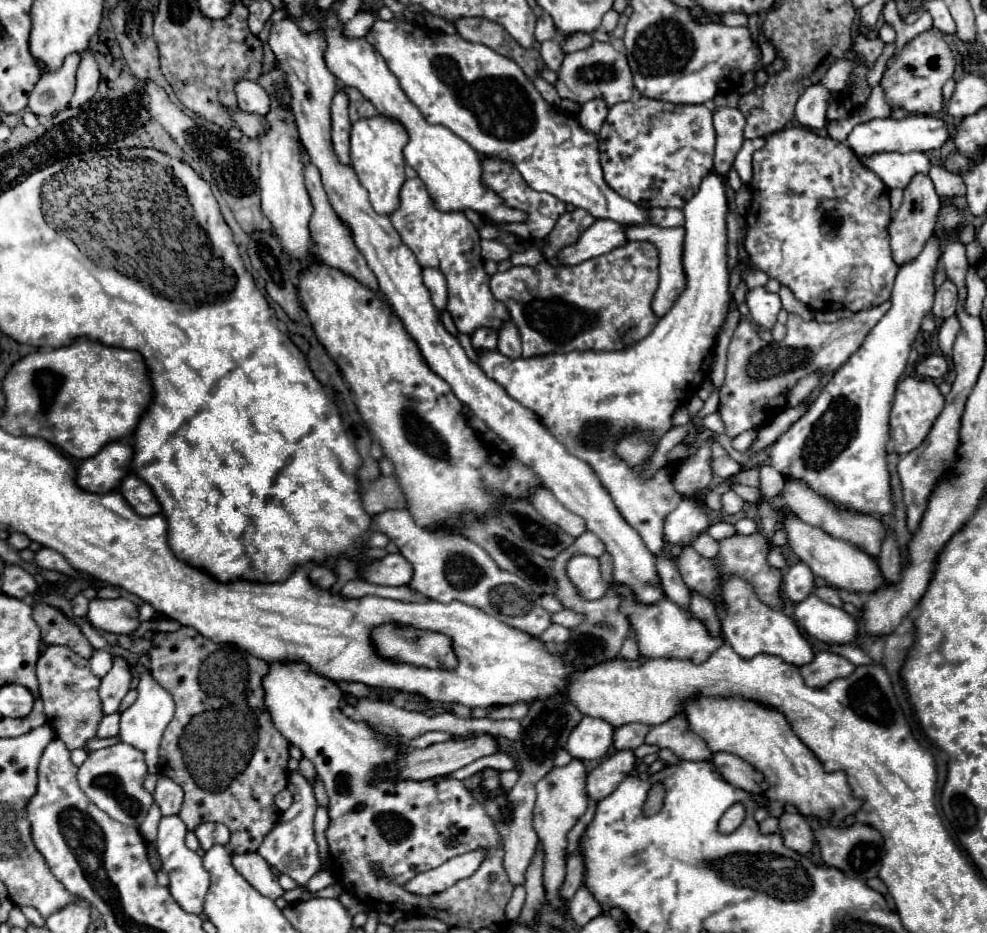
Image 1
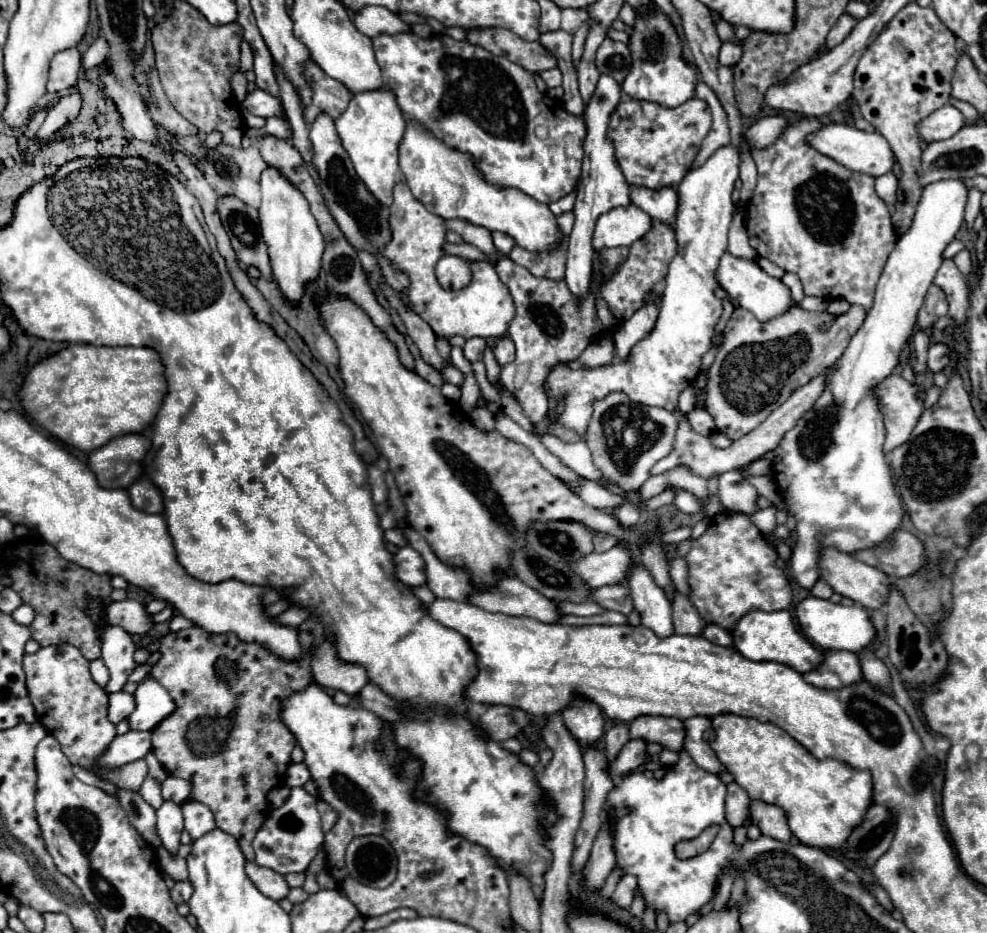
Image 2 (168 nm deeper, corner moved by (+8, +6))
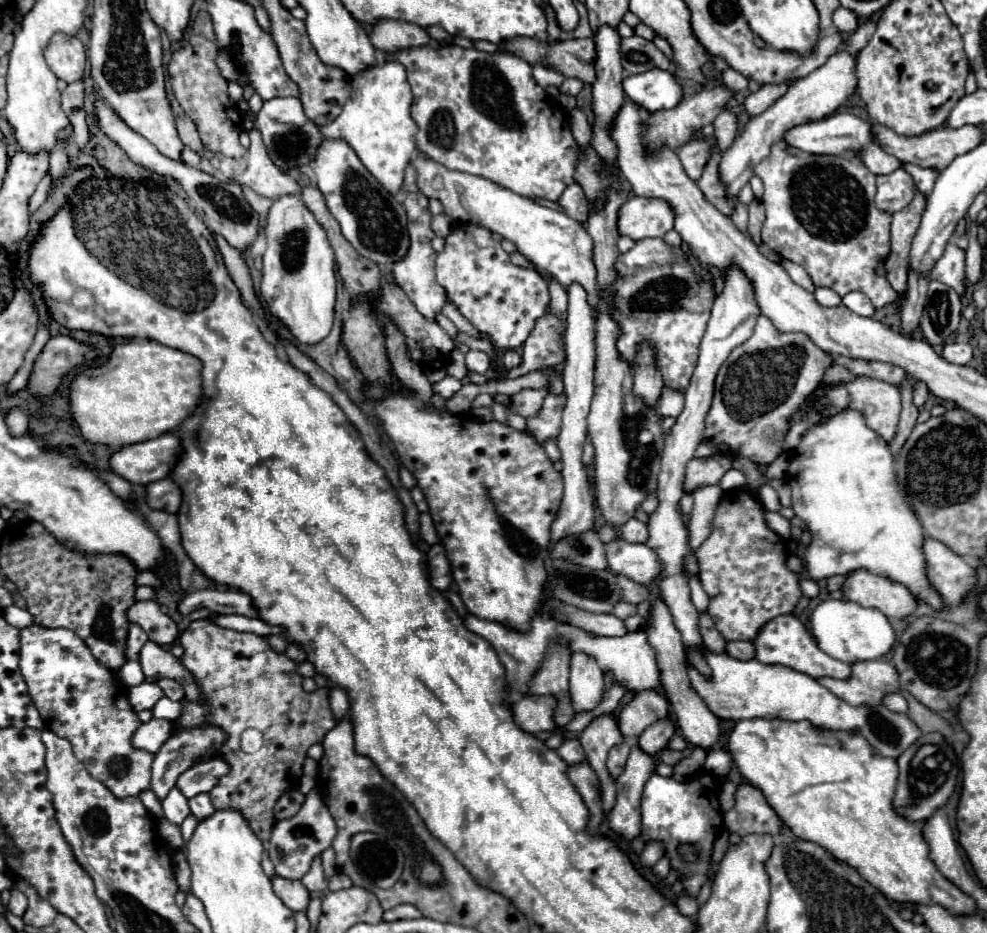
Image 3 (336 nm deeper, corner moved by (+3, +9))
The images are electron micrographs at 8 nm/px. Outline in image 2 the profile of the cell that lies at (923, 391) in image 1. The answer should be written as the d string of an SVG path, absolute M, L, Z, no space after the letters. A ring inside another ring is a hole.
M891 374L879 388L877 394L881 398L881 412L885 416L885 452L895 450L897 446L905 444L909 434L913 432L921 412L923 412L923 400L921 394L923 388L919 384L913 384L905 380L901 374Z

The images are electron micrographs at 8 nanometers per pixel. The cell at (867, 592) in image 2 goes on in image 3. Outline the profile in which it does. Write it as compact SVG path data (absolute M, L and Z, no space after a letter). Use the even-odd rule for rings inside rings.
M868 571L850 573L842 587L842 593L848 601L880 609L888 619L904 619L918 607L918 601L904 585L892 583Z

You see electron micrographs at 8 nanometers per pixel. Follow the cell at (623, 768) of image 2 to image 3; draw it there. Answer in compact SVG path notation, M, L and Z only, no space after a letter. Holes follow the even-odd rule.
M658 719L658 723L652 723L640 737L638 745L650 755L656 755L658 751L666 749L668 741L676 733L676 725L670 719Z

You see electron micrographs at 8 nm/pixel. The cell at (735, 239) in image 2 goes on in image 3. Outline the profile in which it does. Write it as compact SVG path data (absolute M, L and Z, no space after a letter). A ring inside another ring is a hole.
M754 199L754 201L748 205L748 213L750 213L748 231L752 233L754 243L760 243L760 229L762 229L762 223L764 223L764 219L766 219L766 215L764 215L764 207L762 207L762 201Z

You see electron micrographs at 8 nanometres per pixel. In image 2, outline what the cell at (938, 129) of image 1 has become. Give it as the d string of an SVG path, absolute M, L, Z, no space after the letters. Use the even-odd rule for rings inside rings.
M943 106L933 114L929 114L929 118L923 118L917 124L917 136L921 138L921 142L945 140L945 138L951 138L955 132L959 132L963 124L965 124L965 118L957 108Z

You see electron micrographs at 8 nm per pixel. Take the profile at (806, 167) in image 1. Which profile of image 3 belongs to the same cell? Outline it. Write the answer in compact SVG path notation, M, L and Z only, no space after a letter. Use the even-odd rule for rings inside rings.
M778 141L770 155L754 167L754 175L764 183L762 201L766 207L766 223L762 227L762 241L780 253L782 259L802 265L816 287L830 287L840 297L850 291L862 291L878 309L898 299L898 293L888 279L876 275L876 267L880 267L890 253L892 215L876 209L876 175L870 173L858 157L844 159L836 155L810 155Z

